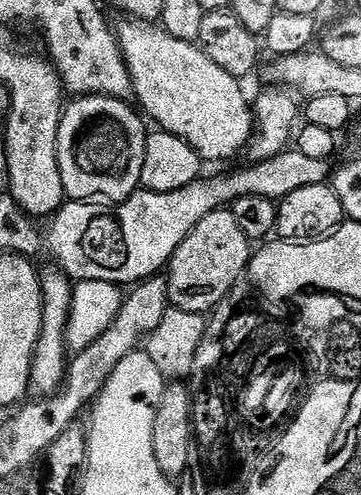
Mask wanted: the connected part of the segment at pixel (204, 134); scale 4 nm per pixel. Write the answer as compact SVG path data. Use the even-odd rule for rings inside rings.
M126 20L122 27L117 27L116 37L122 49L122 59L126 62L126 70L130 73L130 83L134 85L133 97L138 98L137 105L144 114L146 109L145 117L151 123L158 122L154 124L187 142L207 163L234 158L241 150L243 153L249 147L256 123L251 103L248 98L246 102L242 95L243 83L224 72L224 68L212 64L201 46L176 40L161 25L137 20Z

